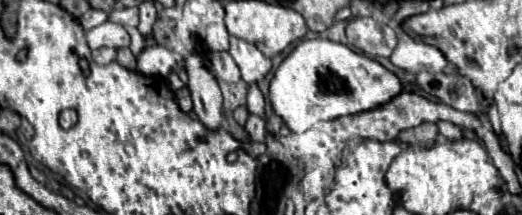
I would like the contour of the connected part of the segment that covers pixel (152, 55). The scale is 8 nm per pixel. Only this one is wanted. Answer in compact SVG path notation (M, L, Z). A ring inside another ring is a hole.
M150 44L146 46L140 56L138 56L138 72L144 76L162 76L166 78L170 70L176 70L184 56L176 54L174 50L160 46L160 44Z

